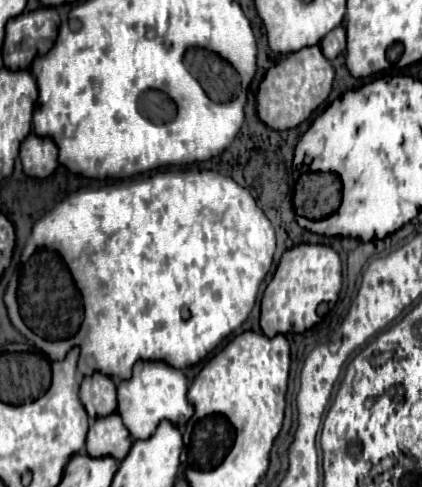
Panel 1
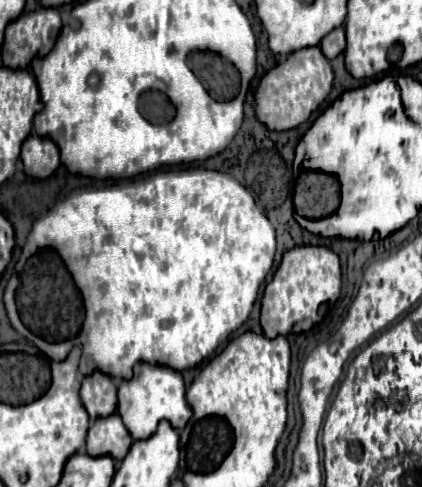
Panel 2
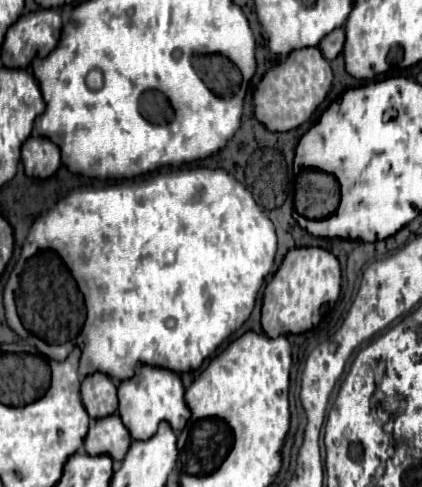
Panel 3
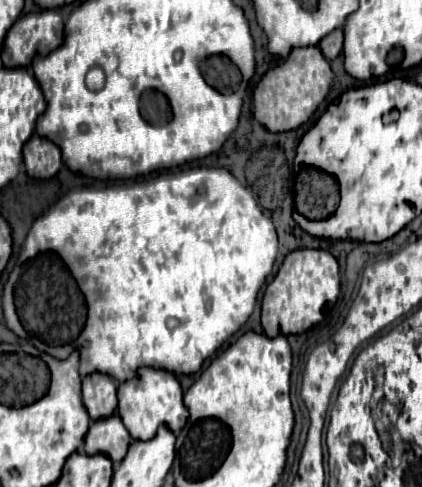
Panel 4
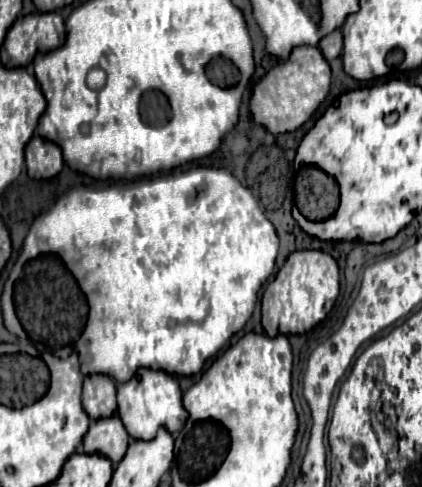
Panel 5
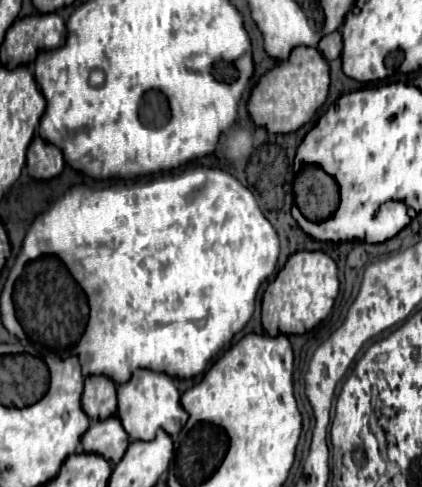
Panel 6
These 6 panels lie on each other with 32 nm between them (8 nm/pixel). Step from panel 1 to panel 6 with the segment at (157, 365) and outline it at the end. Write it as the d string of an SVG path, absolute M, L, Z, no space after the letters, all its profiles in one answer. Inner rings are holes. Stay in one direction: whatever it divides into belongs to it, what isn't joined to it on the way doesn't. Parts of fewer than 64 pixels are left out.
M138 368L134 370L132 378L118 388L118 418L130 438L152 440L158 430L176 436L186 424L188 414L180 406L180 392L170 376Z

